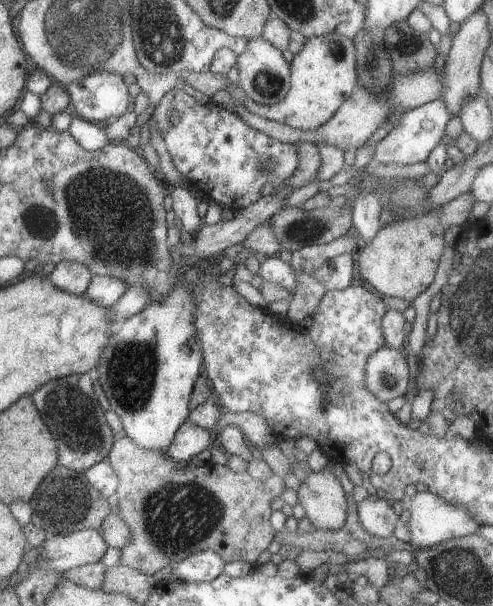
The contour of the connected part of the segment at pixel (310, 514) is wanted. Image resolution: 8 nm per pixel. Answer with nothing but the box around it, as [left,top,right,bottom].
[297,460,347,532]

